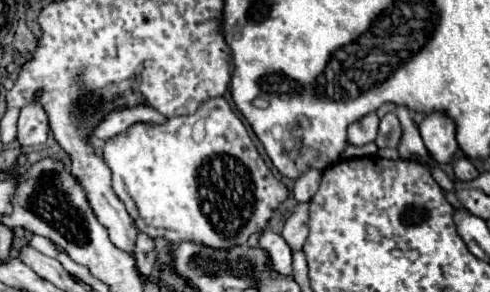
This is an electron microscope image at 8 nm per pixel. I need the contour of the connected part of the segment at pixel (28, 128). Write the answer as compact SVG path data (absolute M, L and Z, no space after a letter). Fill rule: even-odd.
M27 105L21 109L17 123L17 141L23 147L37 147L47 141L49 121L47 113L39 105Z

